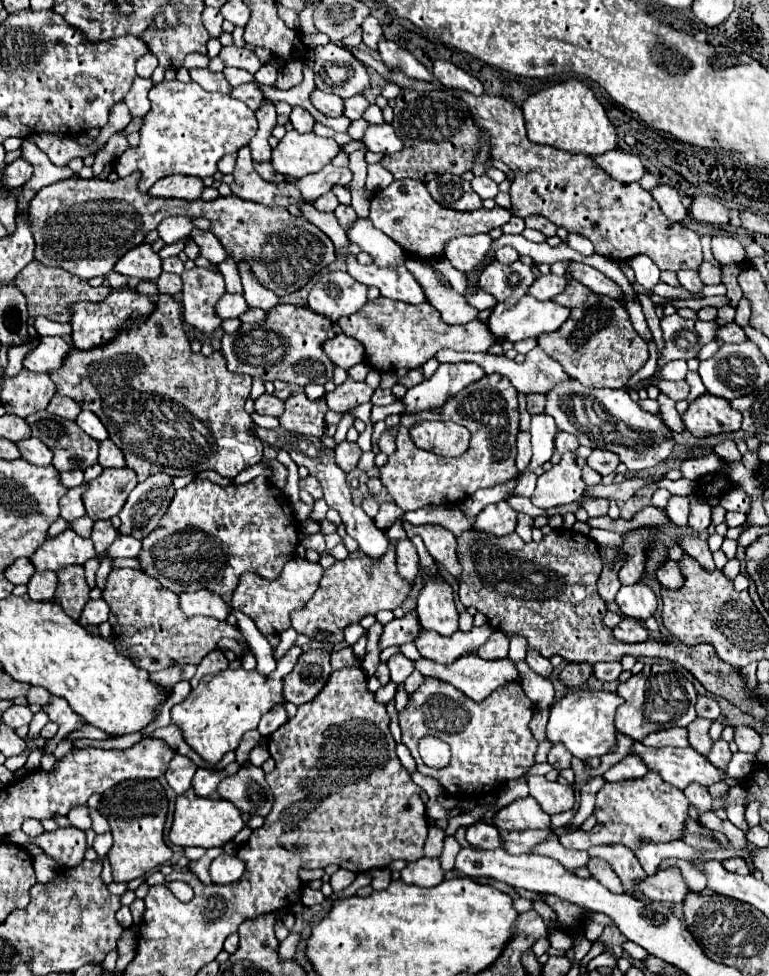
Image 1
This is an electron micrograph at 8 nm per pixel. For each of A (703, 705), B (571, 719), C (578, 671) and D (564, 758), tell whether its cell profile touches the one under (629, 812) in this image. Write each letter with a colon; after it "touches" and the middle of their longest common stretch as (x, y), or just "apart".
A: apart
B: apart
C: apart
D: apart

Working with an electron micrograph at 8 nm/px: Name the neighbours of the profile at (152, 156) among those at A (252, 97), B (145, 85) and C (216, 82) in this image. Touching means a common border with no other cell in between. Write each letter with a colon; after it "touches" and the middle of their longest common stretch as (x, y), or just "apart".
A: touches (242, 101)
B: touches (149, 101)
C: touches (207, 89)

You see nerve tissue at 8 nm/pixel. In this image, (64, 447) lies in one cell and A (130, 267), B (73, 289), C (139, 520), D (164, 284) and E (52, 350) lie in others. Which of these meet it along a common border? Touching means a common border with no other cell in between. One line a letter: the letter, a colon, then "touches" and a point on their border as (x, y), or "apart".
A: apart
B: apart
C: apart
D: apart
E: apart

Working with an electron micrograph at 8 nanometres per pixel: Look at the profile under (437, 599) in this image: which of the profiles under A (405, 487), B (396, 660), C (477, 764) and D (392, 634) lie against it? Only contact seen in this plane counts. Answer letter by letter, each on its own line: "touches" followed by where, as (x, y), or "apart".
A: apart
B: apart
C: apart
D: touches (417, 620)

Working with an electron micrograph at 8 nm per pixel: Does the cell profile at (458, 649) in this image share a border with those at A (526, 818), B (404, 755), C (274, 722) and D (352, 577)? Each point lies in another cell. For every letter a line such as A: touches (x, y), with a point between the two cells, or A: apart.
A: apart
B: apart
C: apart
D: apart

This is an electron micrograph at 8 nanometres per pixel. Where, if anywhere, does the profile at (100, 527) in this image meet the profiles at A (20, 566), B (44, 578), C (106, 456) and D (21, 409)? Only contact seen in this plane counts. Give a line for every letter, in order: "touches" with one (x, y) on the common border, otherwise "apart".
A: apart
B: apart
C: apart
D: apart

